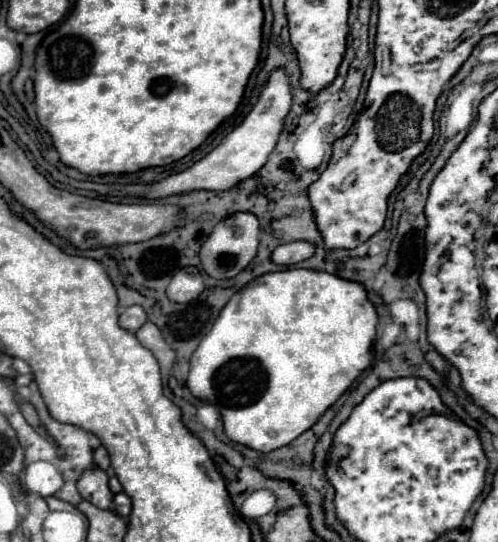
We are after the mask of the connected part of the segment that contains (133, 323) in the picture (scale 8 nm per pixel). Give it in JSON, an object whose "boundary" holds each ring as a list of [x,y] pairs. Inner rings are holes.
{"boundary":[[[130,306],[130,308],[122,310],[118,322],[120,322],[122,328],[126,328],[130,332],[136,332],[138,328],[142,328],[142,324],[148,322],[148,316],[146,316],[142,306]]]}

